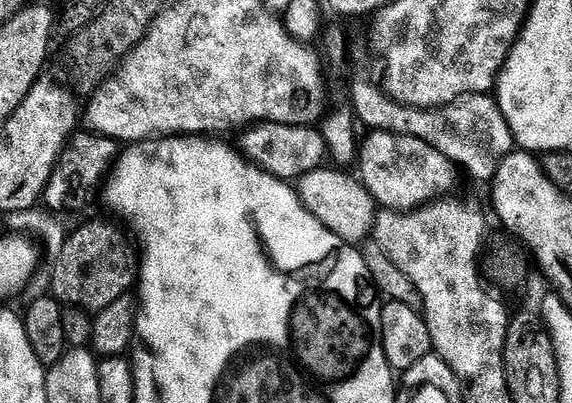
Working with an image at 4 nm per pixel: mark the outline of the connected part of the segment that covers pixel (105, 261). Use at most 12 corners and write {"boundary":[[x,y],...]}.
{"boundary":[[109,219],[64,240],[51,295],[90,313],[130,294],[139,251]]}

